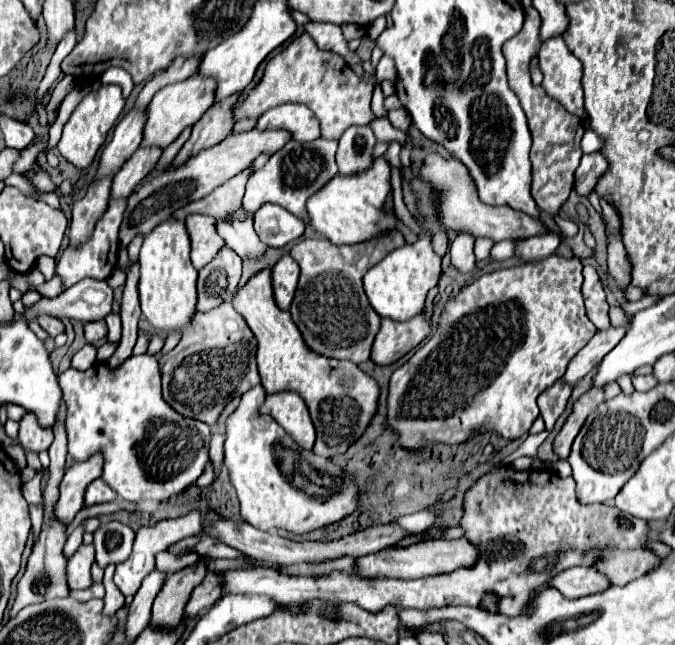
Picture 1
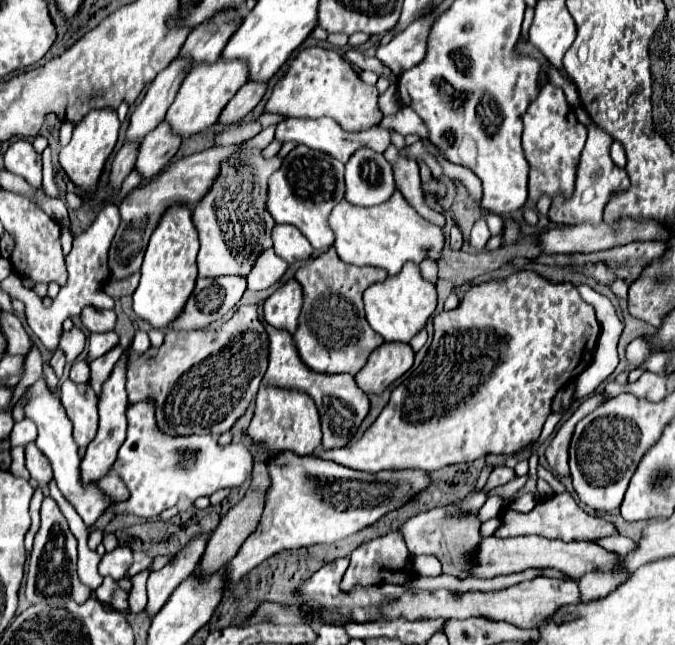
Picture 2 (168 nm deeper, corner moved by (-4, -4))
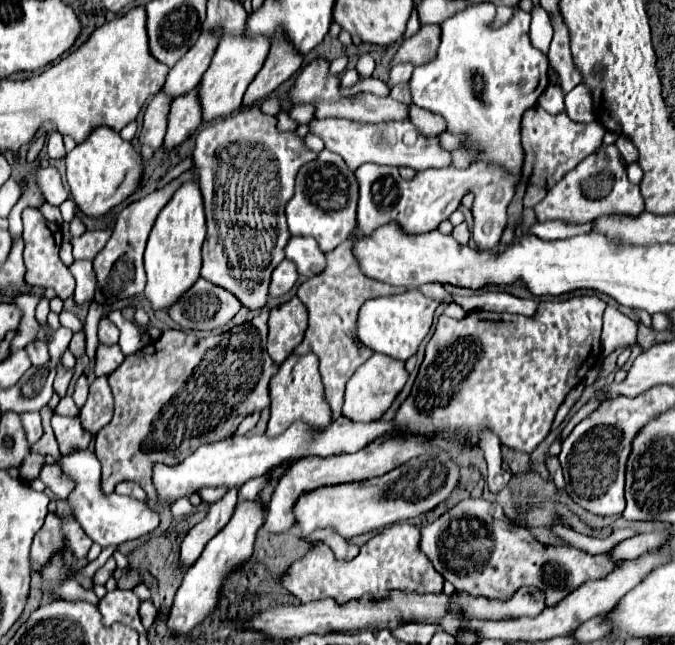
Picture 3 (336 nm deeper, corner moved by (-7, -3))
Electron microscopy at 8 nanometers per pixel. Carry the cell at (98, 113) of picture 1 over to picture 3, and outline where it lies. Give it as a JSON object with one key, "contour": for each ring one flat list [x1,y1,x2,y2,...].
{"contour":[[95,126,85,142,77,144,67,156,67,182,75,204,87,216,103,216,123,202,141,180,141,158,129,142,125,142,109,126]]}

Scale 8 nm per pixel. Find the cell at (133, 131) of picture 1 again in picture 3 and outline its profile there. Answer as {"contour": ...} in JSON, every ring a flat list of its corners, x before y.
{"contour":[[203,32,197,38,197,42,189,48,189,52,169,70,161,92,165,96,177,98,193,90,199,84,203,70,207,70,207,62,211,62,211,54,215,52,217,42,219,42,219,34]]}

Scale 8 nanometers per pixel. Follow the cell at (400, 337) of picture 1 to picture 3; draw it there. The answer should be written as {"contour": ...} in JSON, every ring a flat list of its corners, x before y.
{"contour":[[373,354,363,366,357,368,357,372,347,382,343,414,355,422,379,420,383,416,383,412,391,406,395,396,401,392,407,378,409,378,409,372,405,370,405,362,399,362,385,354]]}

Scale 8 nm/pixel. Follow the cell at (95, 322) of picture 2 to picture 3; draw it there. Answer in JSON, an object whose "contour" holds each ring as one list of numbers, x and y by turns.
{"contour":[[101,318,99,322,99,342,101,344,117,344,119,340,119,328,109,320,109,318]]}

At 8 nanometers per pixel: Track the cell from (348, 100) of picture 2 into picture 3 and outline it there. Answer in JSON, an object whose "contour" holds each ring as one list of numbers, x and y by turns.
{"contour":[[315,58,305,68,299,70,295,84,289,90,289,100,293,104,313,104,315,118,347,118,355,122,387,122,387,120,405,120,407,104,401,104,389,96,389,100,373,96,369,92,359,92,355,96,341,94,341,78,329,72,329,62,325,58]]}

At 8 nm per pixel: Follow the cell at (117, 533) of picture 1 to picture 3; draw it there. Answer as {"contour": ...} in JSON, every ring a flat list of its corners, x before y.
{"contour":[[109,558,109,560,105,562,105,566,97,570,97,574,95,574,93,582,95,582,95,584,105,584,105,582,113,576,113,572,115,572,115,560,113,560,113,558]]}

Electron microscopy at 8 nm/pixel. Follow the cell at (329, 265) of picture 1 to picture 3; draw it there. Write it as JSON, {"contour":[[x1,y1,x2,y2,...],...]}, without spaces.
{"contour":[[345,240,341,246,325,254,327,266,321,274,311,276,297,288,297,296,309,310,309,328,305,332,303,342,293,350,295,356,313,352,319,358,319,370,325,386,325,400,329,402,333,410,333,420,341,414,343,406,343,394,345,394,345,384,353,376,353,372,369,360,373,350,367,346,361,346,357,342,357,314,361,304,367,298,377,298,377,296,389,296,389,294,399,294,403,288,387,286,383,282,377,282,369,276,365,276,359,266,355,264,355,258,351,254,351,244]]}

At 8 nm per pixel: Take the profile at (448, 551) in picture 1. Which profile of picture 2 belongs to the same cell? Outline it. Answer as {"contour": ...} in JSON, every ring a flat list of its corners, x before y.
{"contour":[[524,535,524,537,512,537,512,539,498,539,498,537,484,537,482,545,476,553,476,561,470,569,474,577,490,579,496,575,510,575,510,573,520,573,524,569,542,569,542,567,552,567,558,569,574,579,580,579,584,573,594,571,594,569,612,569,616,565,614,553,608,553,606,549,598,547,592,541,562,541,562,539,546,539,538,535]]}

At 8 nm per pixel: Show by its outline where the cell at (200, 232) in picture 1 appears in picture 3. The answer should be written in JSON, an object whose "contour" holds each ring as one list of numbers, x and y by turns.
{"contour":[[251,106,245,112,241,110,233,116,215,120,207,128,203,128,197,136,197,146,193,152,193,160,199,170,199,186,207,218,201,276,237,294,241,304,251,310,261,308,267,302,271,270,285,258,283,246,291,236,285,222,285,204,293,194,295,174,299,166,317,158,315,152,309,152,303,146,303,138,297,138,293,132,279,132,275,124,275,116,263,114,259,106]]}

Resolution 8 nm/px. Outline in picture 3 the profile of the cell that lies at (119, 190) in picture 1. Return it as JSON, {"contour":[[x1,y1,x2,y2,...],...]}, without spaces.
{"contour":[[195,88,189,94,183,94,171,102,167,134,161,150,169,152,177,148,183,140,187,140,199,128,199,124,201,124,201,110,199,110,197,88]]}

